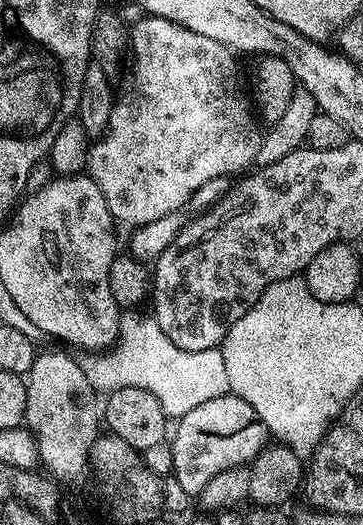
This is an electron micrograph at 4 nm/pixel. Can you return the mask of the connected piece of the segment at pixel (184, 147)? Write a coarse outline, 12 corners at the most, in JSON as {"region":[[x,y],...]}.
{"region":[[129,28],[134,87],[89,148],[119,224],[241,176],[263,132],[235,52]]}

